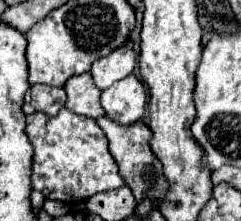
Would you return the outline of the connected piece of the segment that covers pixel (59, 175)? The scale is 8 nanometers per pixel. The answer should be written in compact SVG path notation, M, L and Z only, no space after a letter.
M61 108L55 116L35 112L27 116L27 136L35 148L31 174L33 190L43 192L49 200L77 204L97 192L113 190L125 184L117 170L117 162L107 148L105 134L99 130L99 124L87 116L77 116L67 108Z

